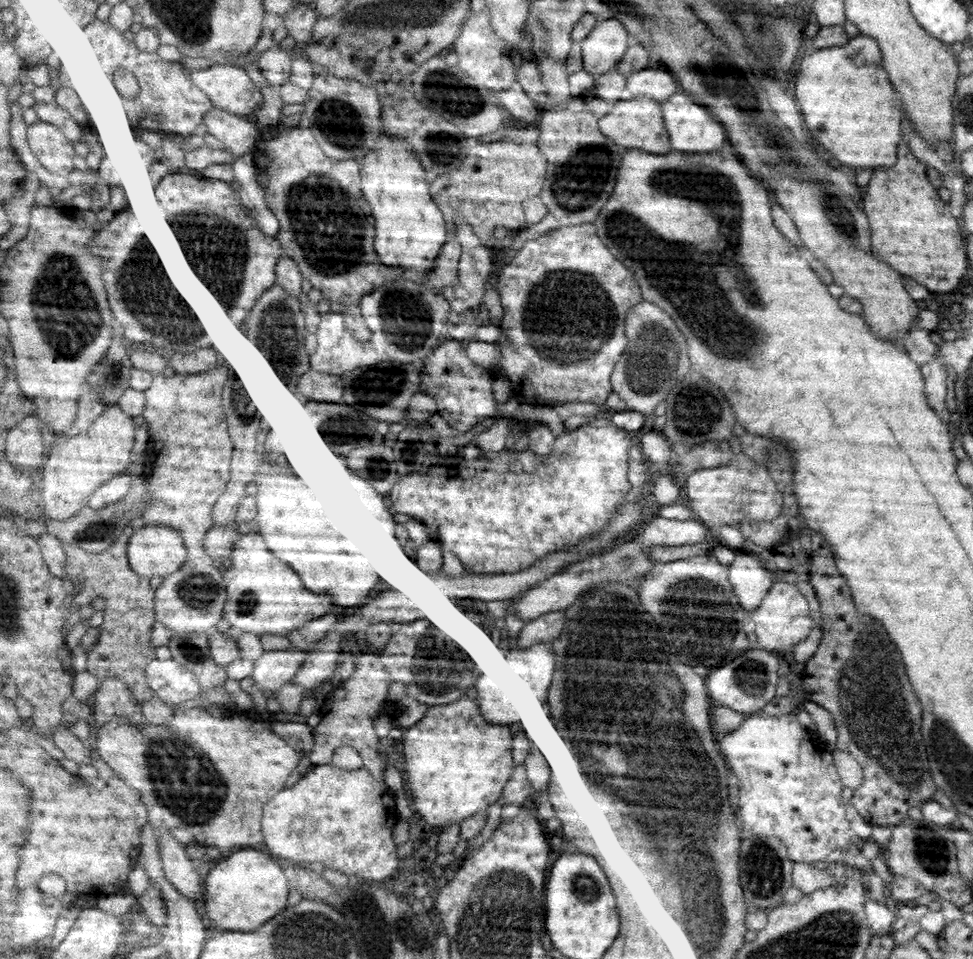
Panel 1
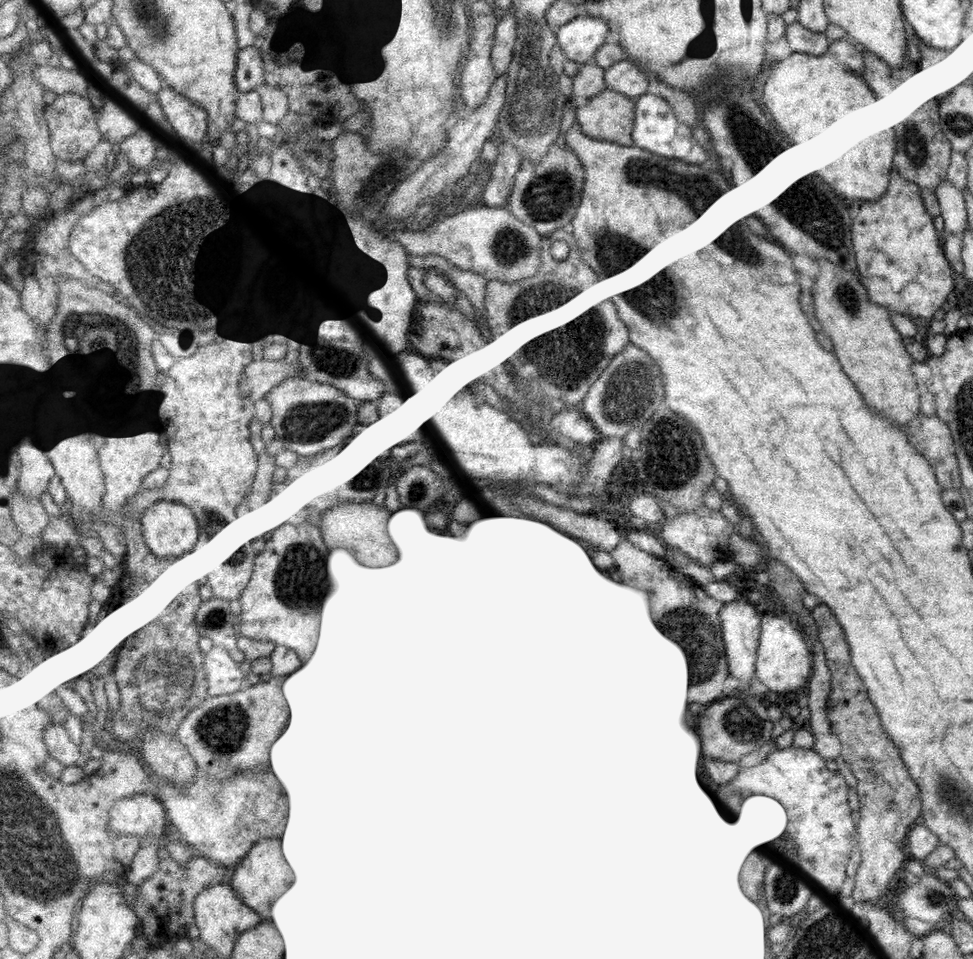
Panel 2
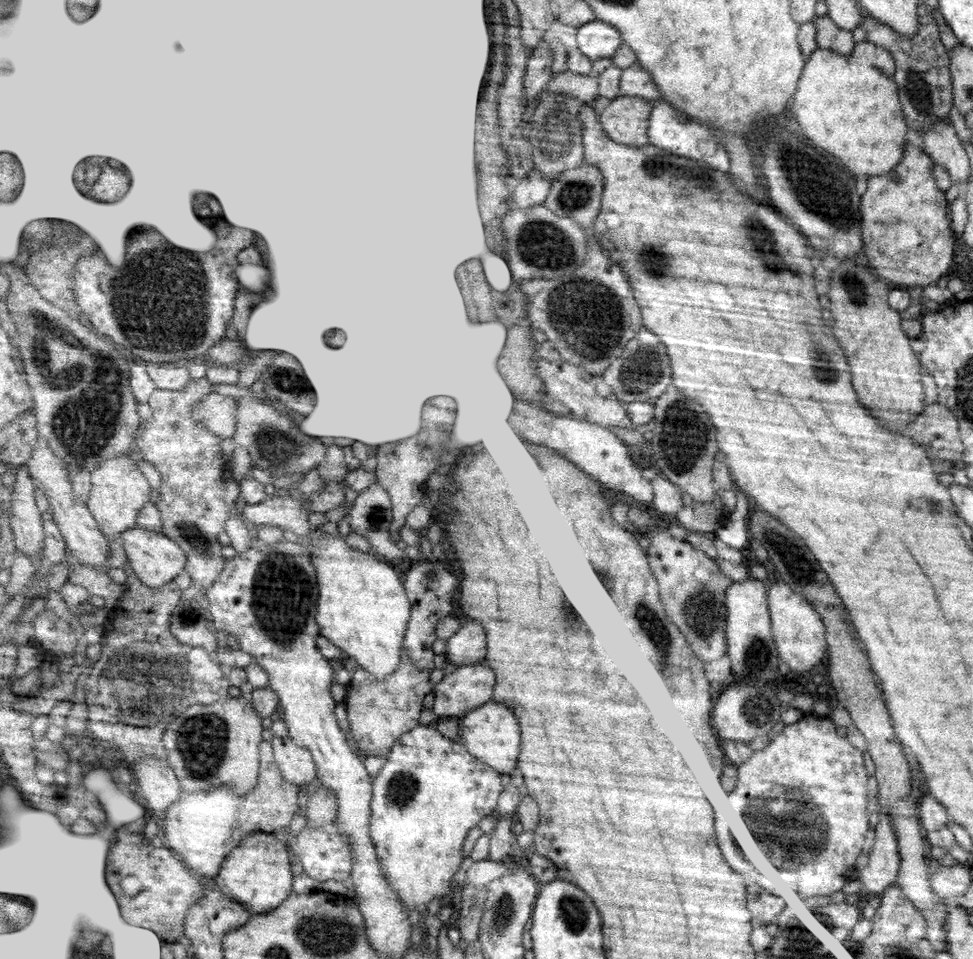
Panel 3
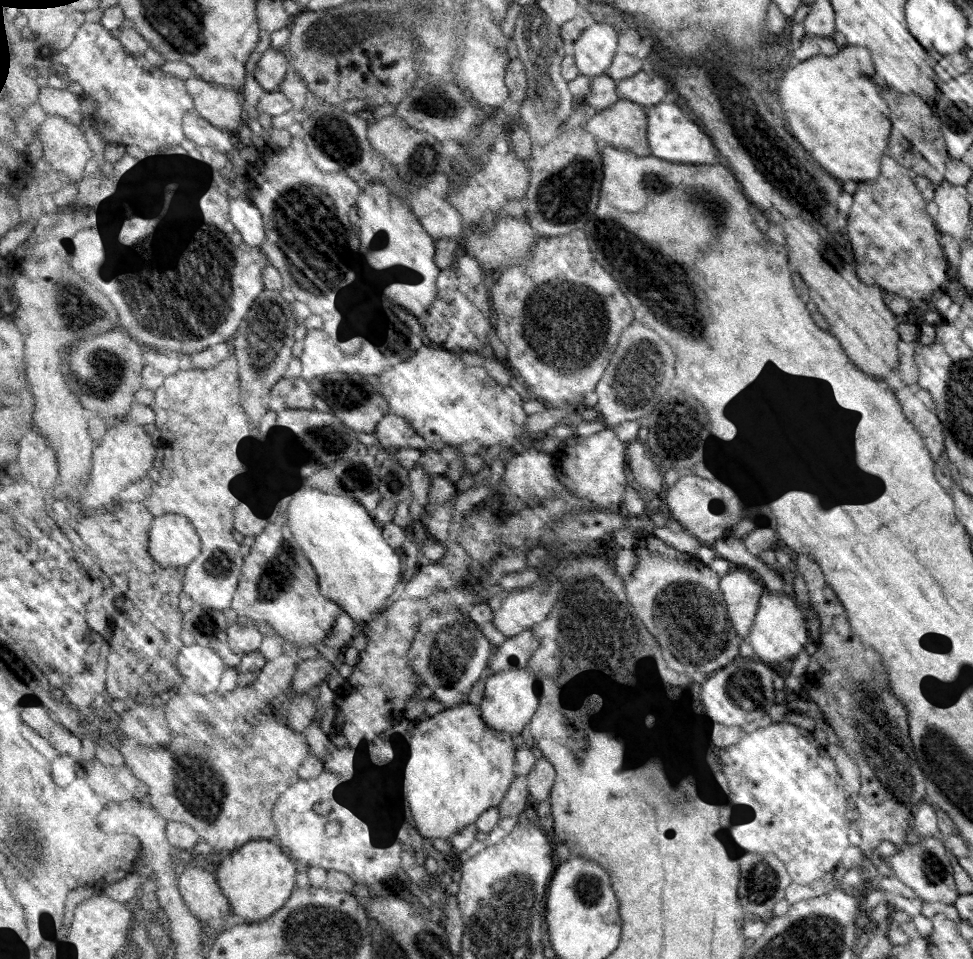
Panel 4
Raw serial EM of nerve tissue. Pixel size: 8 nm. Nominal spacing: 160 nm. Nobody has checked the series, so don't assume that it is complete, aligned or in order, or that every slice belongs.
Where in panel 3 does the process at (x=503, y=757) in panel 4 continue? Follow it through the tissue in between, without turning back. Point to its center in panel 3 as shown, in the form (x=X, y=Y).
(x=430, y=794)

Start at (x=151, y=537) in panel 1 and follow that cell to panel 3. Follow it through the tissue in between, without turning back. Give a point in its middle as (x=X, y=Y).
(x=156, y=558)

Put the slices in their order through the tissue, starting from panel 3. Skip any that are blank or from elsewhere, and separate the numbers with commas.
3, 2, 4, 1

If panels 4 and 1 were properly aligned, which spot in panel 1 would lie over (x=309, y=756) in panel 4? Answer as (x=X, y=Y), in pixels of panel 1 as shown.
(x=299, y=763)

